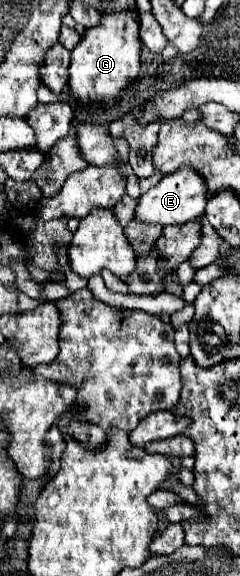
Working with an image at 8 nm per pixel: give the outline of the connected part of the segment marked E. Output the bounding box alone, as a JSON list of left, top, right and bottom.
[135,165,207,227]

